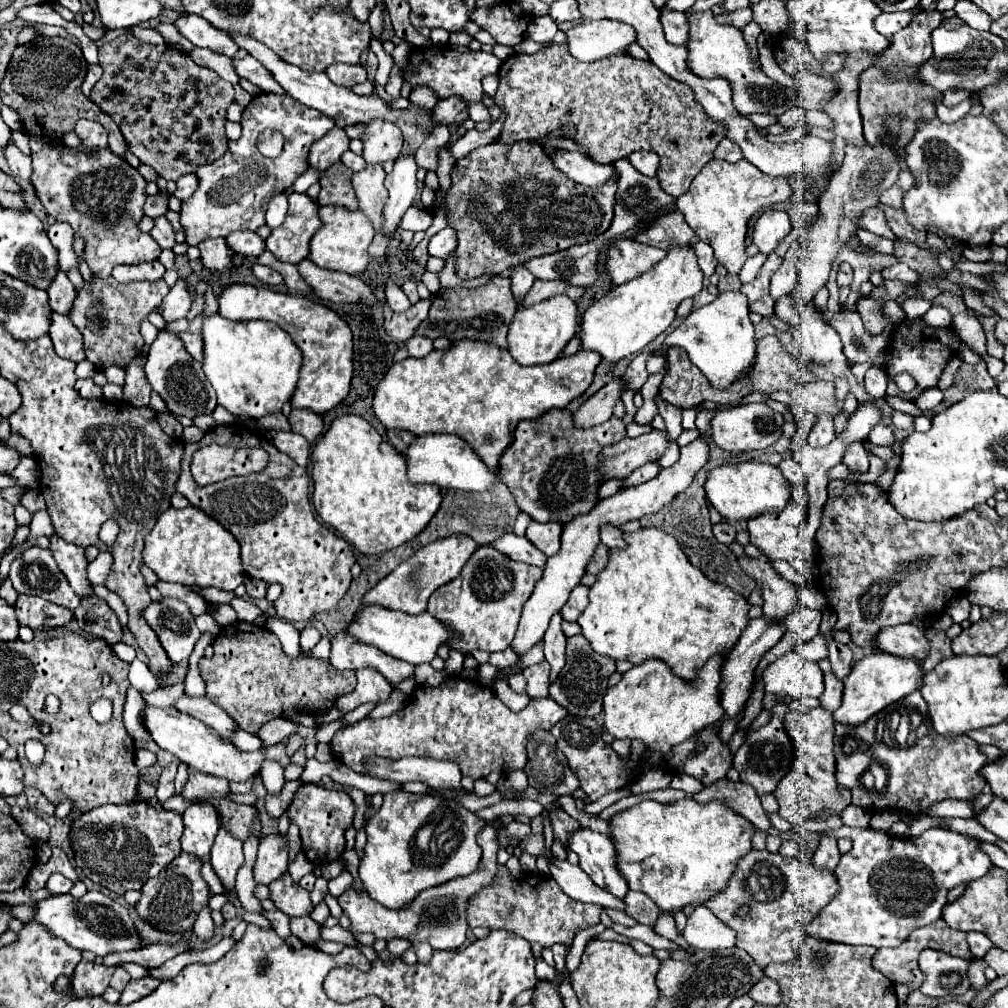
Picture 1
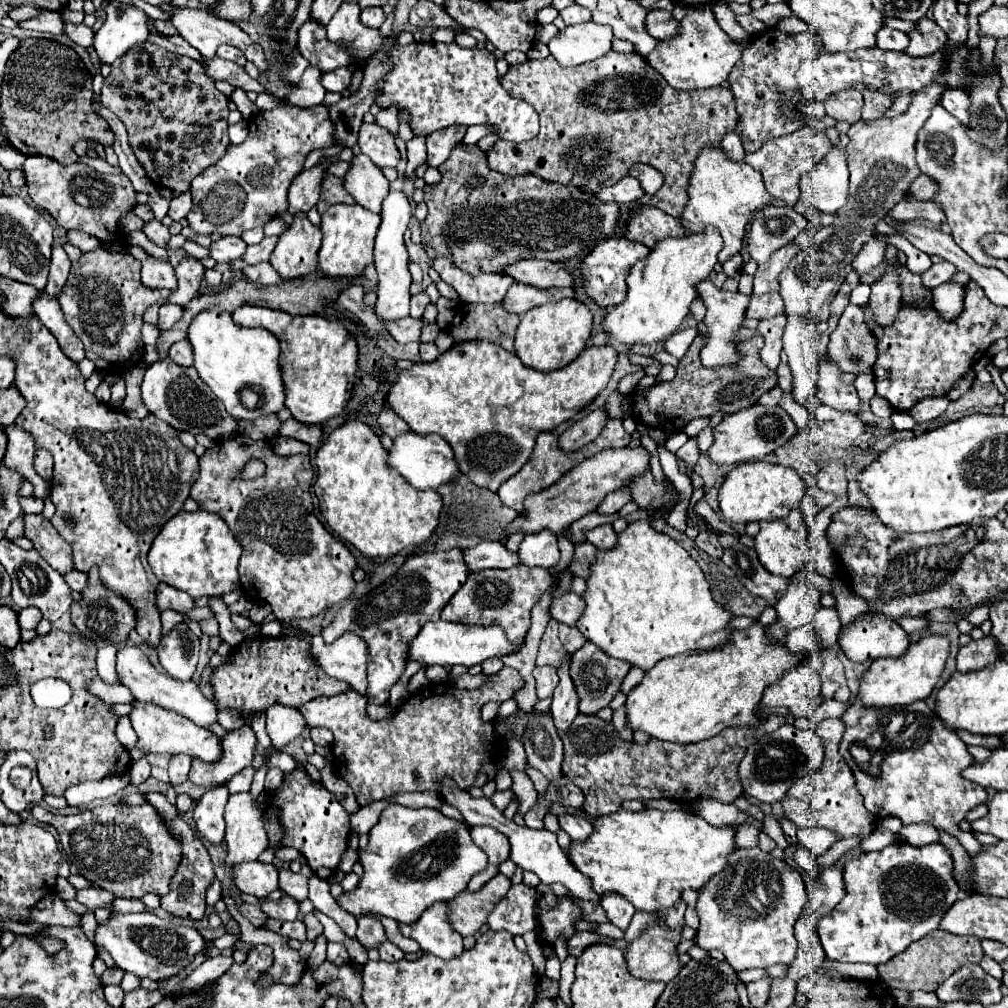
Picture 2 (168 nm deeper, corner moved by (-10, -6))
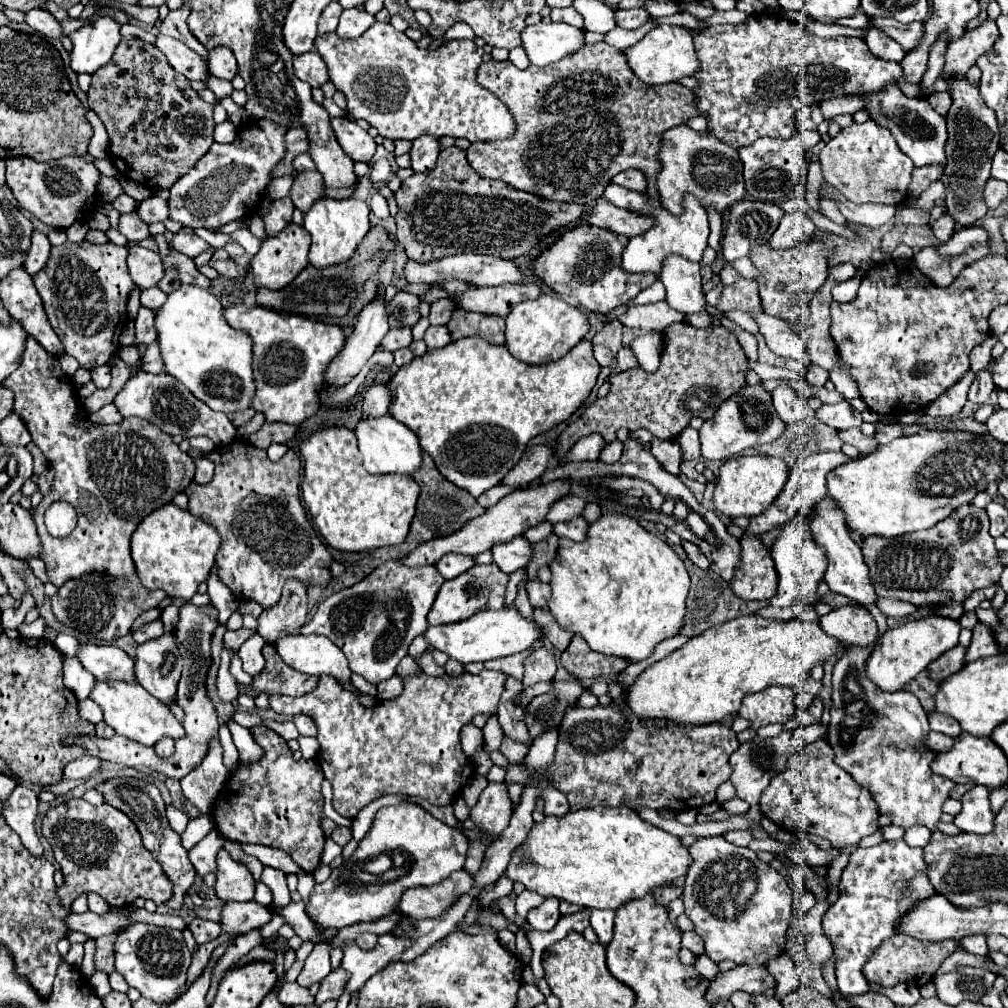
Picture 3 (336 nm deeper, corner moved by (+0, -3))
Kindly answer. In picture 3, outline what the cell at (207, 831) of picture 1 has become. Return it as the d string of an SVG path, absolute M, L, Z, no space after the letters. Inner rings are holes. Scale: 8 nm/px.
M218 738L210 742L210 754L202 758L194 770L180 780L184 796L202 812L210 814L210 808L222 790L222 784L228 780L228 770L222 762L222 746Z

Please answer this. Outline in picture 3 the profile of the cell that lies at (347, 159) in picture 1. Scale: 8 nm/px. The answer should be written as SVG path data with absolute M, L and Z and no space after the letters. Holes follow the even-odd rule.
M298 154L294 160L292 160L292 166L296 172L304 172L304 170L316 170L314 166L314 160L308 158L308 154Z

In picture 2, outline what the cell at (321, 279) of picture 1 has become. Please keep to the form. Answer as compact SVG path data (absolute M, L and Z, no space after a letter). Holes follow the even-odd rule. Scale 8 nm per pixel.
M404 317L400 321L380 321L386 331L398 341L398 343L410 343L410 341L418 341L420 337L420 329L422 329L422 321L414 319L414 317Z

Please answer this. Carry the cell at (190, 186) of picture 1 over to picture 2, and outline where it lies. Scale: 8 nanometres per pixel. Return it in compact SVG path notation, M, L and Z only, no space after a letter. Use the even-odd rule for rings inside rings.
M186 191L186 193L182 193L182 195L178 195L178 197L174 197L174 199L170 201L170 211L168 211L168 215L170 215L174 221L180 221L180 219L184 219L184 217L188 215L190 209L192 209L192 193Z

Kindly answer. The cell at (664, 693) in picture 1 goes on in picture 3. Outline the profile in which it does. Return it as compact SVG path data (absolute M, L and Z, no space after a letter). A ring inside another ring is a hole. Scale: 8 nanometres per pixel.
M758 614L734 618L730 622L712 626L700 636L690 638L682 648L674 650L670 656L654 662L646 668L636 682L630 686L628 704L640 718L664 718L680 726L702 726L722 720L724 716L736 714L742 706L746 694L760 692L768 686L796 686L810 678L816 664L824 664L838 650L836 638L824 634L818 622L792 618L792 620L770 620Z

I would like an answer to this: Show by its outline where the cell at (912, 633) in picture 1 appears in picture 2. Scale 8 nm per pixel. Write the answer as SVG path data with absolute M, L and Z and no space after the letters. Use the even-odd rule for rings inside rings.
M862 615L850 627L840 629L838 643L846 657L864 663L880 657L902 657L910 647L910 635L888 617Z

